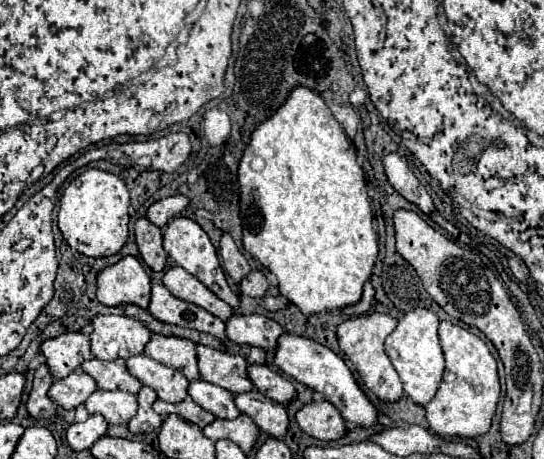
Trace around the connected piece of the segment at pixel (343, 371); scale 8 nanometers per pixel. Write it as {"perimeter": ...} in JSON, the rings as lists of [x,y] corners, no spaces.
{"perimeter":[[[283,334],[279,338],[277,354],[275,354],[275,364],[291,378],[297,382],[321,392],[341,414],[347,422],[353,422],[355,426],[375,426],[379,418],[379,410],[369,402],[365,392],[359,388],[353,372],[349,366],[329,348],[321,346],[315,340],[295,336],[295,334]]]}

